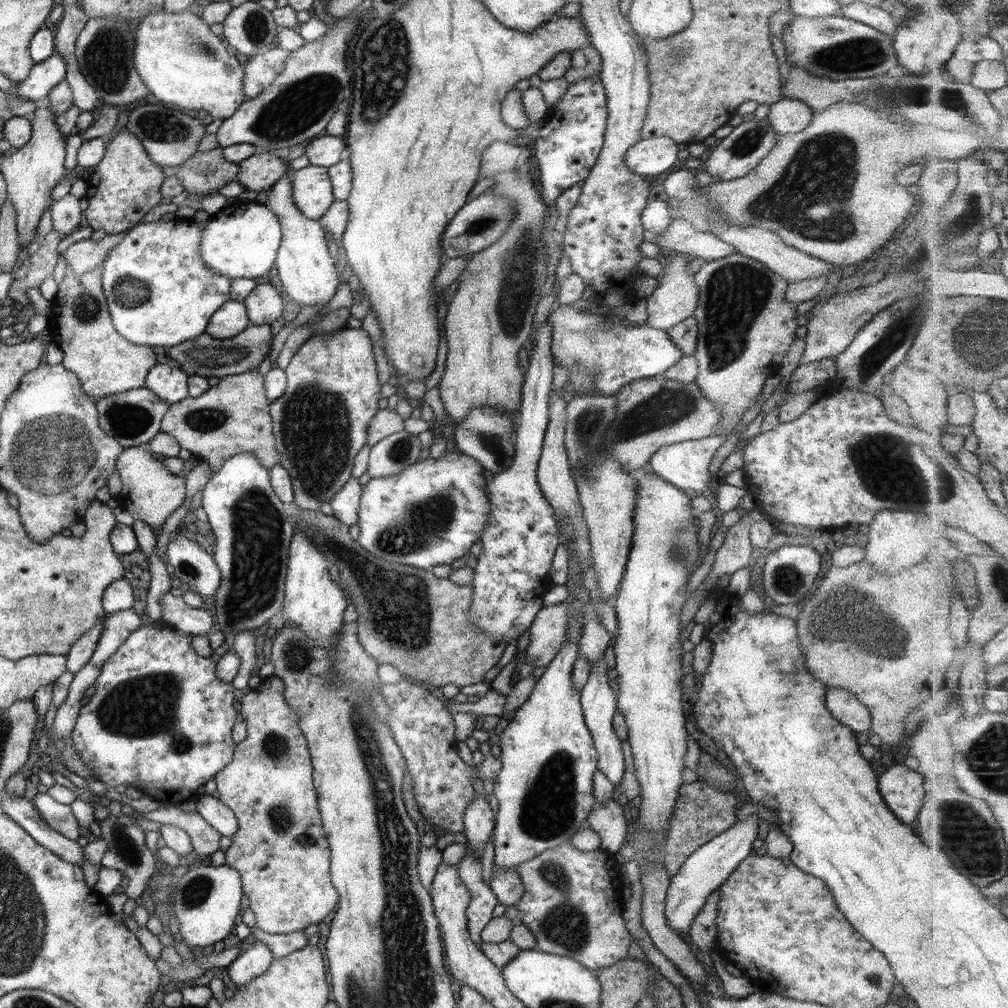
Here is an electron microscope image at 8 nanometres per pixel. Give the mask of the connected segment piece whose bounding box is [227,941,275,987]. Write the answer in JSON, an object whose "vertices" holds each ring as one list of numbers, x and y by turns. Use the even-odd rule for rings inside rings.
{"vertices":[[257,942,244,950,241,955,227,967,230,980,234,986,244,986,251,980,262,976,275,958,263,942]]}

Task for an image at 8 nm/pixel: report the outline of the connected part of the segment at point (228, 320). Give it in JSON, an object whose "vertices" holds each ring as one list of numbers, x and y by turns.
{"vertices":[[228,299,213,312,205,332,212,338,227,339,240,334,250,325,245,304]]}

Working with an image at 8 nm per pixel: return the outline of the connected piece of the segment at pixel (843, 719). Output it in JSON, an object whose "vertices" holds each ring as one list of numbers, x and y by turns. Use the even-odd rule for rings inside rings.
{"vertices":[[844,688,828,689,825,706,828,707,836,720,851,728,854,733,870,730,871,714,852,692,848,692]]}

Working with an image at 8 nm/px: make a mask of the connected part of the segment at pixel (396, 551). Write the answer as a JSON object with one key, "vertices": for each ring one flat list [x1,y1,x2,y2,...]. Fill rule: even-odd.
{"vertices":[[459,449,446,451,438,458,427,457,426,459,418,459,414,464,408,465,408,468,403,468,396,474,371,478,370,481,363,486,363,493,359,504,358,526,360,527,360,534,358,537,358,544,363,546,368,552,381,559,386,559,390,563,404,564,410,567,420,568,426,571,432,570,439,565,451,565,455,559,462,558,468,555,470,548,474,544,481,542,484,527,488,522,489,514,491,514,491,504,487,493,487,481,484,475,484,466,475,458,465,455]]}

